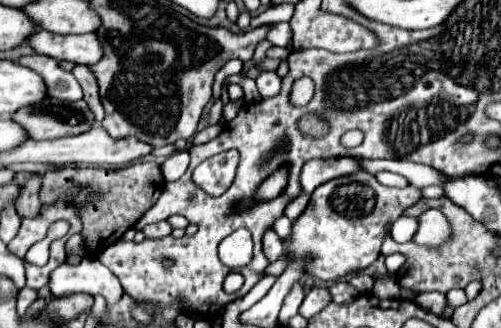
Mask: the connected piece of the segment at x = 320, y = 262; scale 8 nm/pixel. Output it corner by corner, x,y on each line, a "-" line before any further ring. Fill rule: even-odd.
365,170
333,178
315,188
303,214
293,220
291,236
285,240
285,254
289,260
295,260
295,256
311,256
307,274
323,282
337,282
373,264
381,254
385,226
395,222
404,210
419,200
419,188
387,188

